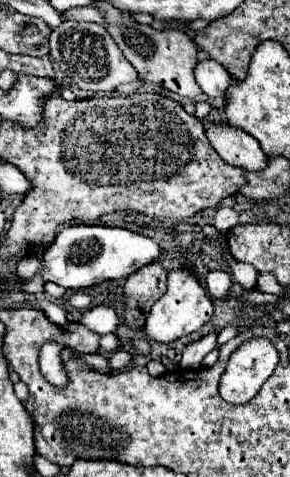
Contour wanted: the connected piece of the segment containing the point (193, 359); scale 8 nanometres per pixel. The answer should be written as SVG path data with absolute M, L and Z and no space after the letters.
M209 333L199 341L193 341L185 347L183 357L181 357L181 367L183 369L193 369L193 367L201 367L203 357L217 345L217 333Z

